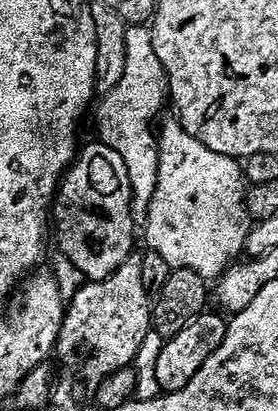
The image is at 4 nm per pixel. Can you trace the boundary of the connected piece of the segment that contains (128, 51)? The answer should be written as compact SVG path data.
M128 24L125 31L125 71L113 89L102 94L98 101L94 106L98 140L113 147L113 151L125 159L125 172L129 174L131 188L131 214L135 222L142 223L147 220L153 187L157 187L159 138L153 125L151 129L151 120L169 101L165 67L161 67L161 59L157 59L157 51L153 51L151 31L146 24Z

